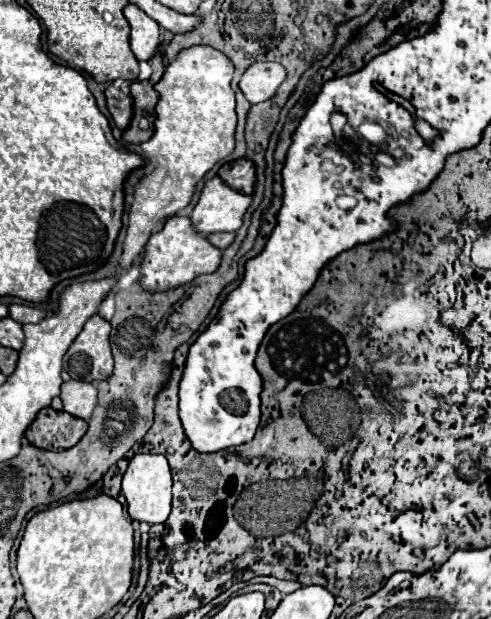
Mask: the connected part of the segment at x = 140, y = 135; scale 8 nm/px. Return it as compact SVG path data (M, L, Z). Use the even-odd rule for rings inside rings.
M134 81L130 85L132 97L134 97L134 119L130 127L124 131L122 139L132 145L140 145L152 137L154 131L154 121L156 121L156 103L158 103L158 93L152 87L154 83L150 81Z

